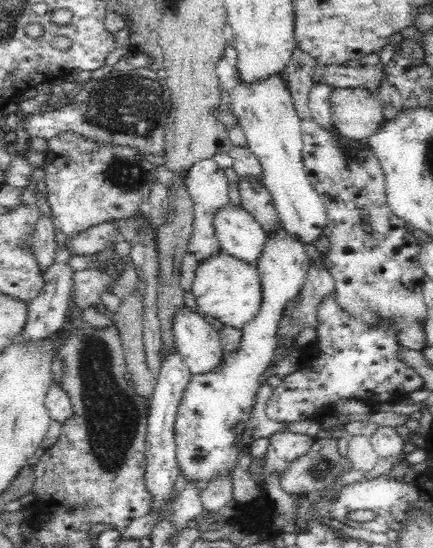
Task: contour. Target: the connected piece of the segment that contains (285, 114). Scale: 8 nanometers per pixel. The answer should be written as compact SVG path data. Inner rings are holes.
M229 45L225 47L215 71L221 82L221 89L227 96L226 103L233 109L233 113L235 113L235 117L237 117L237 121L245 133L247 145L261 163L263 184L272 196L282 228L298 238L302 244L312 244L314 240L326 233L328 218L326 218L326 206L321 195L313 188L303 166L301 119L294 109L291 91L284 83L284 74L270 75L270 77L266 77L262 81L256 81L256 83L245 83L237 79L238 51Z

